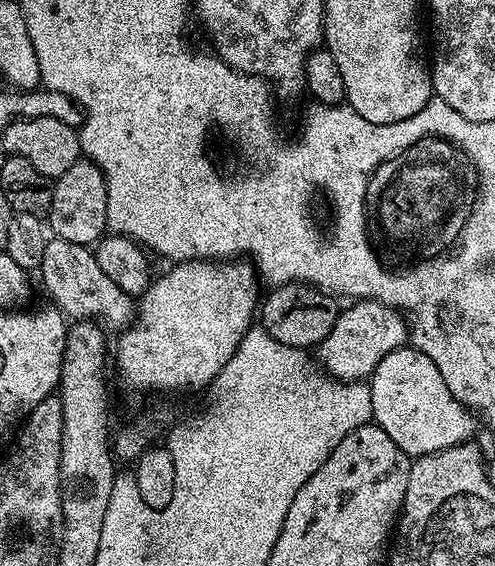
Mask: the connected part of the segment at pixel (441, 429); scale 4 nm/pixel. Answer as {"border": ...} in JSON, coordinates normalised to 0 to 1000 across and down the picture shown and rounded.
{"border":[[[810,615],[788,622],[788,629],[772,629],[772,643],[764,643],[764,650],[752,659],[747,680],[752,686],[752,735],[758,751],[768,753],[772,763],[780,763],[780,770],[788,770],[788,777],[796,777],[796,784],[804,784],[804,792],[812,792],[816,802],[826,806],[873,802],[879,795],[899,795],[921,788],[927,781],[943,781],[956,772],[954,765],[962,760],[962,742],[966,744],[964,733],[911,698],[909,686],[901,686],[901,671],[893,671],[893,657],[885,657],[883,643],[877,643],[877,636],[869,636],[869,629],[861,629],[851,618]]]}

